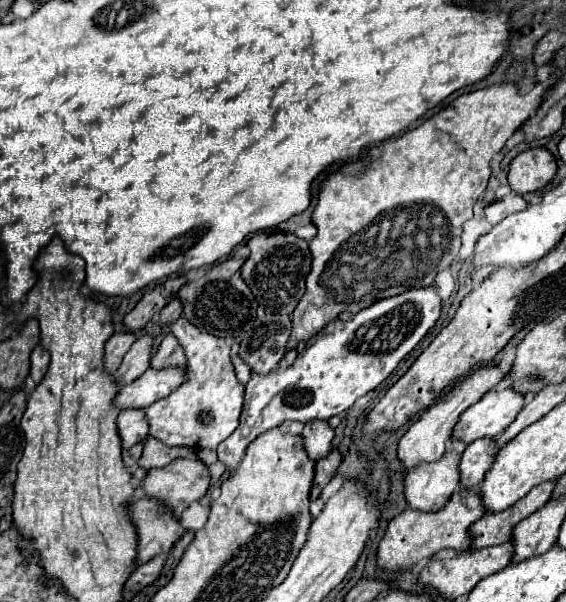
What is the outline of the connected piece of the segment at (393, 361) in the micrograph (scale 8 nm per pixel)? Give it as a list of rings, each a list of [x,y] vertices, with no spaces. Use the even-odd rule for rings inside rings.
[[[430,287],[430,289],[410,289],[402,295],[376,301],[374,305],[356,313],[350,321],[332,321],[322,331],[322,335],[318,335],[318,339],[314,339],[314,343],[310,343],[304,351],[298,353],[296,361],[290,367],[270,371],[266,375],[252,373],[250,381],[246,383],[246,407],[242,411],[240,425],[228,439],[222,441],[222,445],[218,445],[218,459],[230,471],[234,471],[240,465],[240,461],[246,453],[246,447],[262,431],[268,431],[268,429],[284,423],[284,421],[300,421],[300,423],[308,423],[308,421],[314,421],[314,419],[328,421],[330,417],[348,411],[358,397],[376,389],[396,369],[396,365],[420,343],[420,339],[438,321],[440,307],[442,307],[442,303],[440,303],[440,297],[436,295],[434,287]]]

